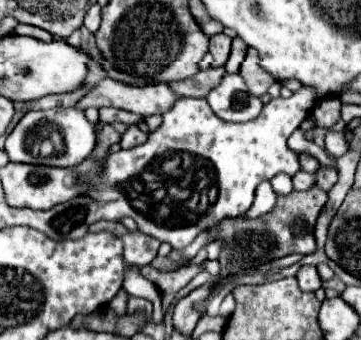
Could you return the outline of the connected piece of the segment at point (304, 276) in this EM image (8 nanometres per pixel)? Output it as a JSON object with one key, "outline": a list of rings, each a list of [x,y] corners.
{"outline":[[[303,265],[295,275],[301,291],[317,291],[321,287],[321,277],[317,275],[315,265]]]}

